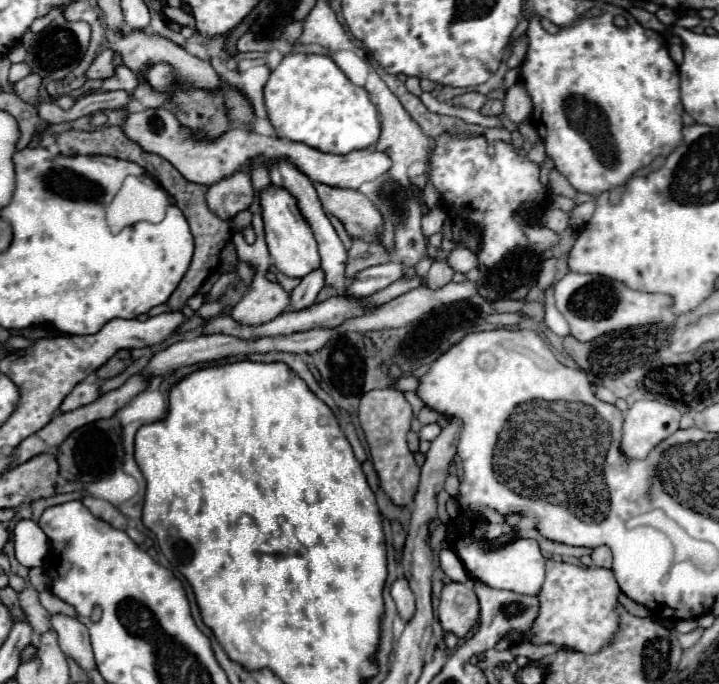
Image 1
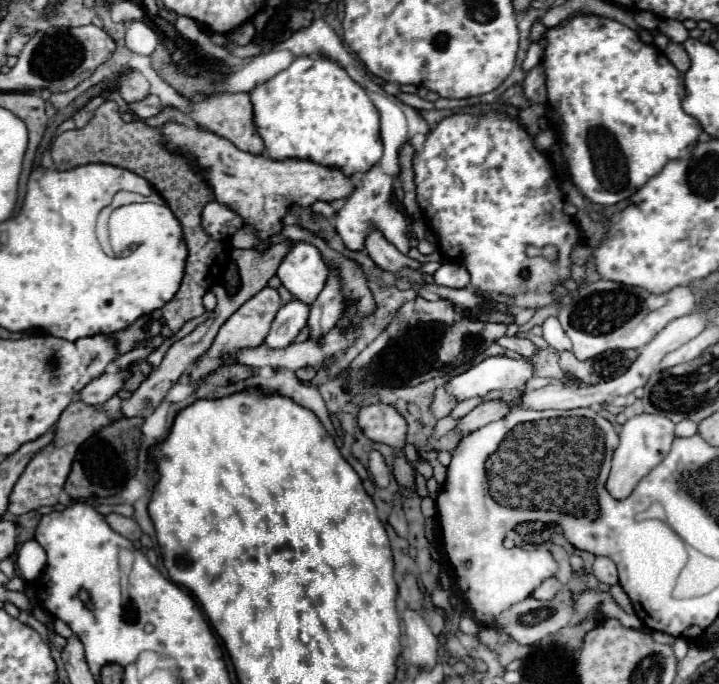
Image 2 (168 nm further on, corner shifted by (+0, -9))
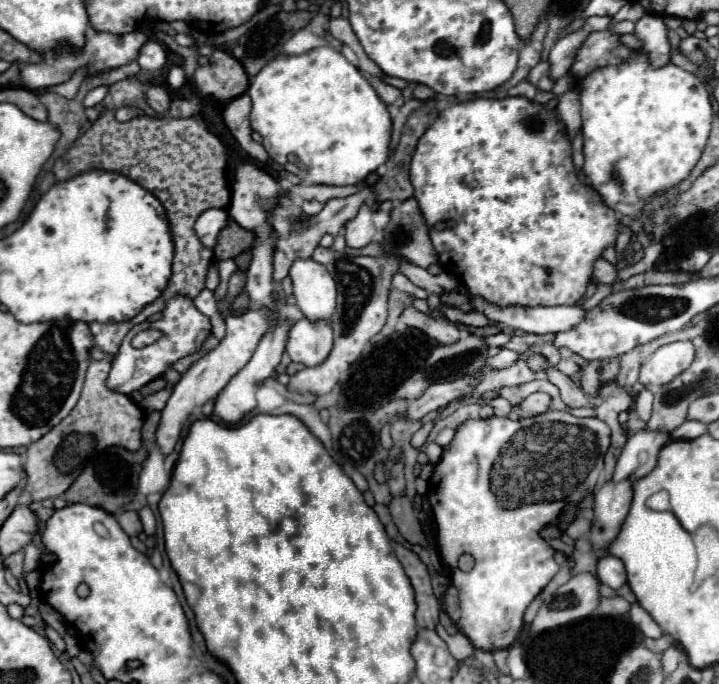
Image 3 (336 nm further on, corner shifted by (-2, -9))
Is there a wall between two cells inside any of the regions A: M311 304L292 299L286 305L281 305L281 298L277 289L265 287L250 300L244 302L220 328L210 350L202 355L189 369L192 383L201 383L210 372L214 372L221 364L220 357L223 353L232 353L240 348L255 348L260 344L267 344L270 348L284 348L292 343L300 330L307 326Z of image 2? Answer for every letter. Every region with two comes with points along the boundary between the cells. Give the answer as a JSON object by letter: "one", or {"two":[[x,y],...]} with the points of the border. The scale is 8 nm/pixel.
{"A":{"two":[[281,305],[271,321],[269,331],[265,336],[265,342]]}}

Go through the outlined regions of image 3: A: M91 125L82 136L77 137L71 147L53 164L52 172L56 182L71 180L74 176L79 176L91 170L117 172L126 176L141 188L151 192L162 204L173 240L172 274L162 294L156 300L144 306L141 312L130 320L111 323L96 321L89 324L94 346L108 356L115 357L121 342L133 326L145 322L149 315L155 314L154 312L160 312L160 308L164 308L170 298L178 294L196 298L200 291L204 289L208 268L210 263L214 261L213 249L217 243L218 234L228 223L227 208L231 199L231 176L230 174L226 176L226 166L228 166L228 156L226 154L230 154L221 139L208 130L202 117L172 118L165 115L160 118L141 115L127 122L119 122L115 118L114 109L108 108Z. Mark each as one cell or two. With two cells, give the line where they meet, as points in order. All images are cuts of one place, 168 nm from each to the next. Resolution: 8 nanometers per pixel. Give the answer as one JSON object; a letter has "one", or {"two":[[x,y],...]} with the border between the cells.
{"A":{"two":[[226,210],[211,207],[193,223],[193,232],[199,241],[212,249]]}}

